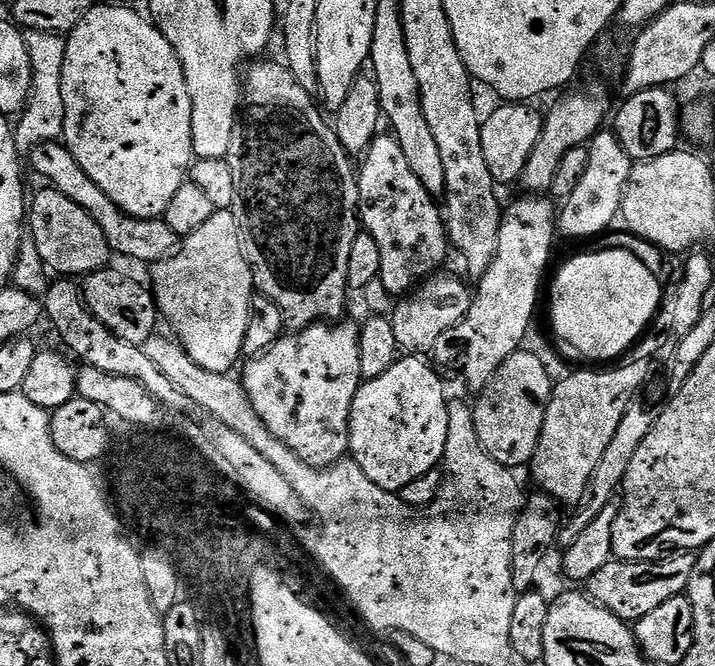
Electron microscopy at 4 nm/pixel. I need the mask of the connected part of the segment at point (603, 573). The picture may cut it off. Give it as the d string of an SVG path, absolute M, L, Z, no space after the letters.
M678 552L671 556L663 556L661 560L617 560L613 558L606 562L586 582L586 595L593 602L600 604L610 614L614 614L619 620L635 622L646 618L658 610L670 598L682 596L687 593L688 583L694 574L697 553Z

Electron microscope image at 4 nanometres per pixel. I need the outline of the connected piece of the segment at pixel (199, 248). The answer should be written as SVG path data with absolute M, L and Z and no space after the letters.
M217 210L210 222L206 222L206 226L198 226L198 230L187 236L175 254L161 260L151 272L150 288L156 297L159 315L168 319L175 339L180 341L186 354L190 354L190 358L194 358L194 362L198 362L198 366L203 366L206 370L231 373L232 367L236 363L239 365L242 360L243 339L246 338L254 295L252 268L244 255L240 226L236 223L235 215L228 210Z

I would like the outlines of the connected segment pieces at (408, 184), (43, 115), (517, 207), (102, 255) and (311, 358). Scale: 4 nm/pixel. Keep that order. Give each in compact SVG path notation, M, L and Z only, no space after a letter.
M380 134L373 140L368 151L359 161L358 179L360 182L360 223L363 231L370 233L378 242L379 278L392 298L404 298L430 276L439 273L445 267L443 264L448 252L450 256L448 232L444 229L444 213L441 205L437 197L431 196L426 186L418 182L418 174L410 170L406 154L402 154L402 146L391 134Z
M25 31L24 41L26 50L30 50L32 94L28 97L26 111L15 121L14 135L17 150L21 154L30 154L46 142L59 141L64 134L66 118L62 106L62 62L66 62L66 40L63 35L54 32Z
M528 194L523 197L525 200L516 200L512 205L503 209L500 217L500 229L498 230L498 250L494 254L494 262L490 262L490 266L486 270L486 274L483 278L478 281L475 285L474 291L472 292L472 305L470 310L466 314L466 318L462 322L458 322L458 326L454 326L446 330L440 338L438 338L436 345L431 350L431 355L436 356L436 360L444 368L452 368L457 364L460 367L460 372L464 375L464 380L468 383L468 388L472 391L472 394L479 394L483 392L484 387L490 382L490 378L494 378L494 374L498 370L498 366L502 366L502 362L506 362L506 358L510 358L510 354L521 351L524 339L528 336L528 331L532 328L532 319L536 316L536 303L540 300L540 287L544 284L544 271L548 268L548 259L552 256L552 243L558 240L558 212L554 207L552 209L553 201L548 198L541 198L536 194Z
M44 186L33 200L31 197L26 208L26 224L38 246L38 254L42 254L45 269L52 271L53 268L61 277L87 278L93 272L107 269L108 259L113 259L113 250L98 222L94 222L78 202L70 202L70 198L56 188Z
M349 318L339 322L317 322L300 332L284 334L260 356L251 357L243 365L242 383L248 395L250 406L254 406L254 414L266 422L266 430L278 438L278 442L286 442L302 462L311 468L328 468L332 464L345 459L349 455L349 435L351 406L355 392L361 386L362 362L360 361L360 327Z

